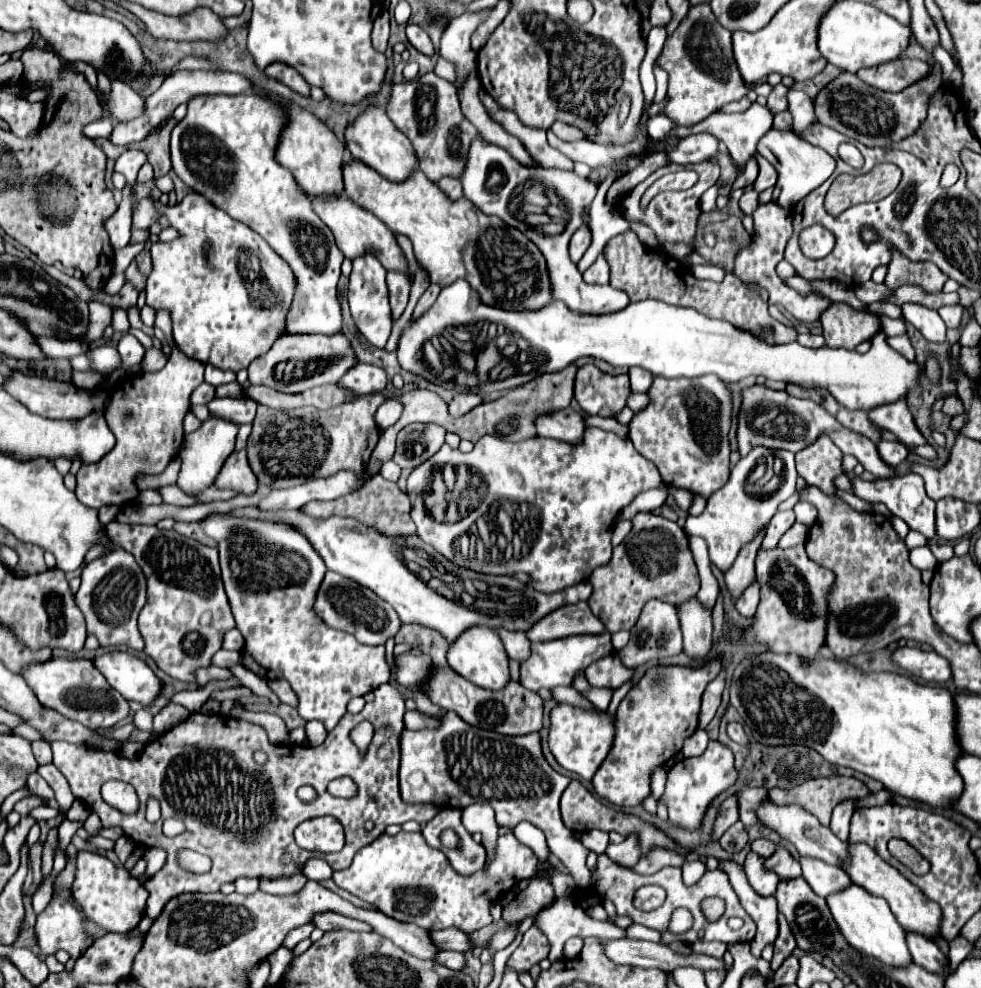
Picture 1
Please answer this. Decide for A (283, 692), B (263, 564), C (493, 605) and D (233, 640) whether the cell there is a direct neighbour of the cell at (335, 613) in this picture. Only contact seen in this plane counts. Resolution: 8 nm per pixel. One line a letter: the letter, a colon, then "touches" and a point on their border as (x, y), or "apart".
A: apart
B: touches (338, 628)
C: touches (368, 588)
D: apart

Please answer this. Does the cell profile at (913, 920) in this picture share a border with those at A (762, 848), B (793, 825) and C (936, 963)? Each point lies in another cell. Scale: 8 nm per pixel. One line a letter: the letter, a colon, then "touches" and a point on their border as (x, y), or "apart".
A: apart
B: touches (846, 854)
C: touches (920, 933)

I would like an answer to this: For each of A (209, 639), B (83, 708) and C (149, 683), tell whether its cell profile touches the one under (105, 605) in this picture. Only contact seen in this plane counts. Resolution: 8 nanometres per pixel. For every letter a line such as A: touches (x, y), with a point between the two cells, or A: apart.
A: touches (146, 591)
B: apart
C: touches (122, 647)

